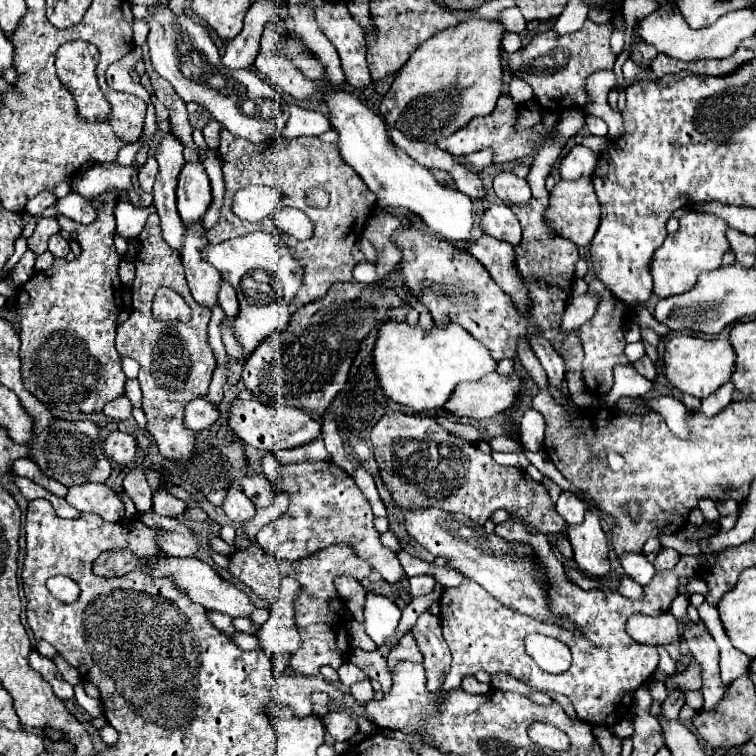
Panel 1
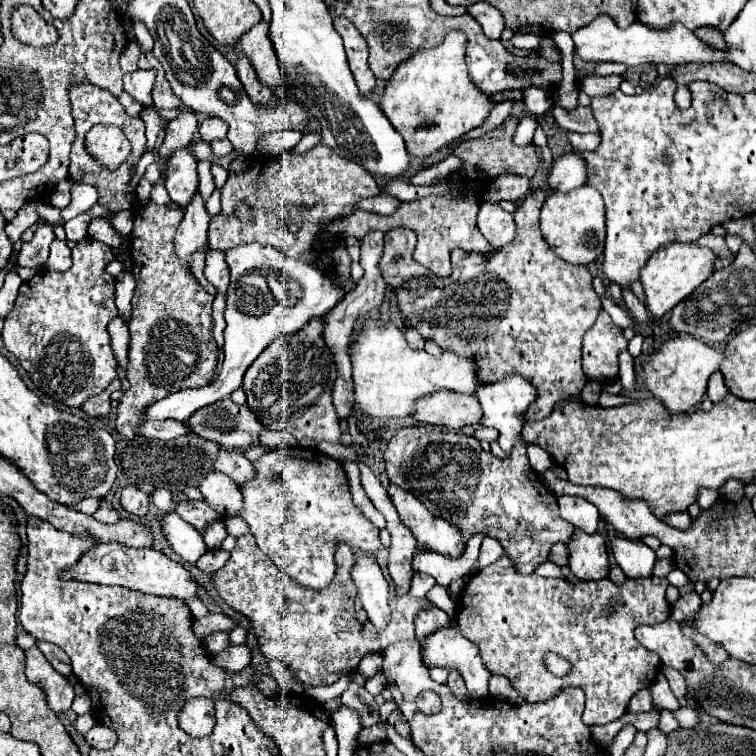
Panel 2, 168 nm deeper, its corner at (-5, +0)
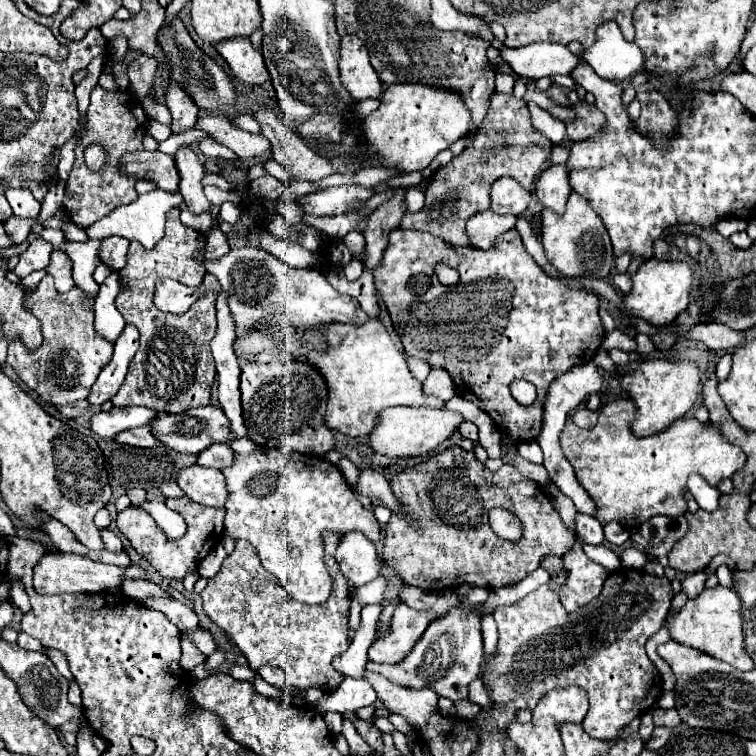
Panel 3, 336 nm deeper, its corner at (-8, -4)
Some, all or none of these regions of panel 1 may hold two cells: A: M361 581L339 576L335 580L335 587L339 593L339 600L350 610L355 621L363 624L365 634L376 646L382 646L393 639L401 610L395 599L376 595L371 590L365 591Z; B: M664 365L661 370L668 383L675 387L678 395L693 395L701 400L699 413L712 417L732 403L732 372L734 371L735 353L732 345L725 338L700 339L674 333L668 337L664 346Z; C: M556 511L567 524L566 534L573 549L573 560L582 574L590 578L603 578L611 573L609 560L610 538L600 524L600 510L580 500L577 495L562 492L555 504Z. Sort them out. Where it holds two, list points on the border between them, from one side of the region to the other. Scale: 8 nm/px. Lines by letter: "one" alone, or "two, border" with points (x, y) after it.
A: two, border (367, 592), (363, 604), (363, 623)
B: two, border (730, 381), (722, 383), (701, 400)
C: two, border (590, 505), (581, 522), (567, 526)

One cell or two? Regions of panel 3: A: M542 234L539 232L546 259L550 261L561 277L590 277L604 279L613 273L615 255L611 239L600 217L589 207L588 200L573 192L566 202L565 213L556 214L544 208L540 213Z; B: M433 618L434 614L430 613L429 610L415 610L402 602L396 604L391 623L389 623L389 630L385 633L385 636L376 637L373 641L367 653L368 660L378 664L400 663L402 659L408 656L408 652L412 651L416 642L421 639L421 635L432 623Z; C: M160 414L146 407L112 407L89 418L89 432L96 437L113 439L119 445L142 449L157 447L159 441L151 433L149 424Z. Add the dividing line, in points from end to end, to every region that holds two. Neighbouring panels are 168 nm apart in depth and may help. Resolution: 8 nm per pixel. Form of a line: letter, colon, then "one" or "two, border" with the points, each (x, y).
A: one
B: one
C: two, border (148, 426), (133, 426), (122, 430), (112, 438)

